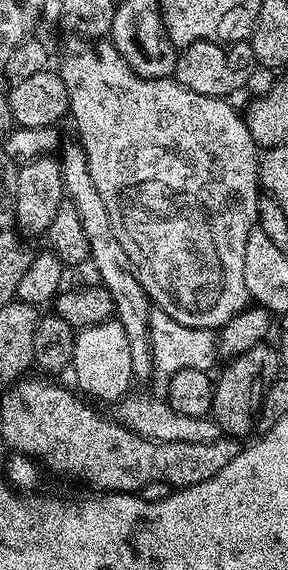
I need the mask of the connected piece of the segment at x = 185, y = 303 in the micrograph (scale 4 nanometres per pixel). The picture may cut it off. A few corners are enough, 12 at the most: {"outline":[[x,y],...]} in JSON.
{"outline":[[109,40],[57,66],[158,309],[247,309],[260,155],[227,98]]}

